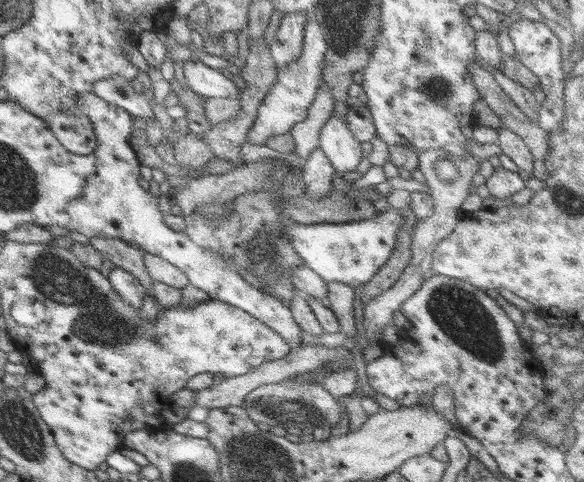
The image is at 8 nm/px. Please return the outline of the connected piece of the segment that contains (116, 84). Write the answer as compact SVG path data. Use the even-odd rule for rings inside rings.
M119 75L95 81L91 93L104 102L126 111L133 119L139 117L147 121L153 116L146 97L136 94L129 82Z

